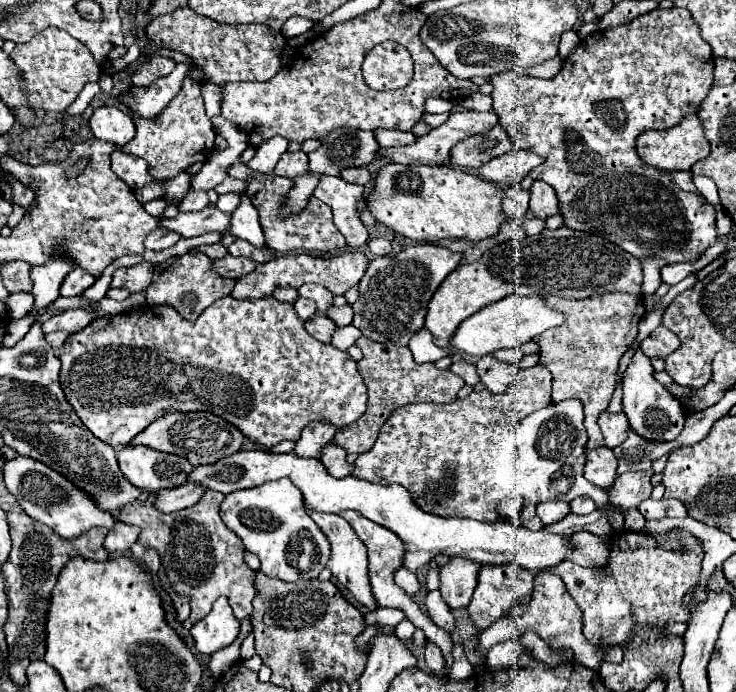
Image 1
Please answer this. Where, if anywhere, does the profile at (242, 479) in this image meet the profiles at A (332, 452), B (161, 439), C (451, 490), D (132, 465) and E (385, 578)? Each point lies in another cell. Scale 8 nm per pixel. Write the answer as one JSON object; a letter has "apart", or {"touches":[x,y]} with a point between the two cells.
{"A":{"touches":[330,473]},"B":{"touches":[218,461]},"C":{"touches":[420,507]},"D":{"touches":[189,474]},"E":{"touches":[382,526]}}

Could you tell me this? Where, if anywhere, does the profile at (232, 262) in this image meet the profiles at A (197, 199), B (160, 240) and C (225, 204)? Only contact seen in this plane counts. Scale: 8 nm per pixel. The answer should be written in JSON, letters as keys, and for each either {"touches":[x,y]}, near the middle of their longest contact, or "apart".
{"A":"apart","B":"apart","C":"apart"}

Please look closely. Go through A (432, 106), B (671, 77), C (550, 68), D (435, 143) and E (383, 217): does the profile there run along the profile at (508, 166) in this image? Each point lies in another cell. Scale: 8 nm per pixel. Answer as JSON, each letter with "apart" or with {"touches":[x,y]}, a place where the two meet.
{"A":"apart","B":{"touches":[532,152]},"C":"apart","D":"apart","E":{"touches":[492,182]}}

